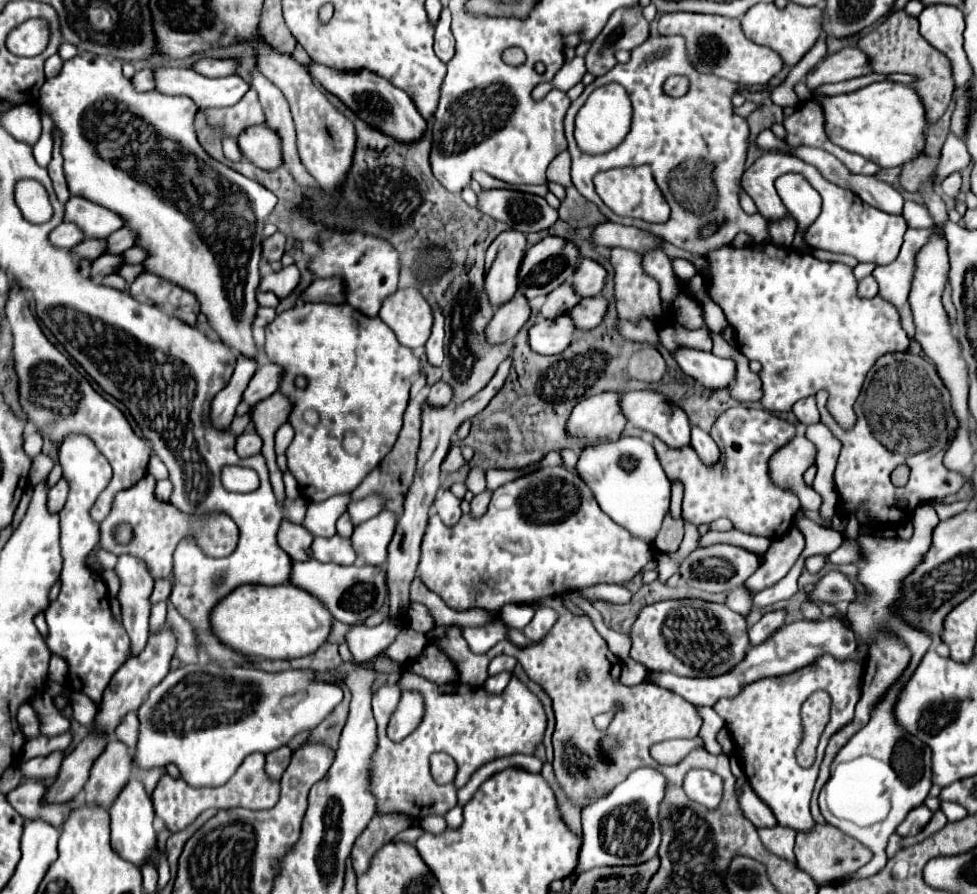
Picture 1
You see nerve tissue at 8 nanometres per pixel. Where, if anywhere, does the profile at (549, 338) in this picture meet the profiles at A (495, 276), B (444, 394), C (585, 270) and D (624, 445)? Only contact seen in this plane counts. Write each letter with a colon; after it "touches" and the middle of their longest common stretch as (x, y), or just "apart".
A: apart
B: apart
C: apart
D: apart

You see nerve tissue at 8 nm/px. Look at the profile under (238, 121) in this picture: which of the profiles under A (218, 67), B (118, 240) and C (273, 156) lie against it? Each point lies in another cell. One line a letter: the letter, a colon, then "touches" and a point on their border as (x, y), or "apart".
A: apart
B: apart
C: touches (248, 126)

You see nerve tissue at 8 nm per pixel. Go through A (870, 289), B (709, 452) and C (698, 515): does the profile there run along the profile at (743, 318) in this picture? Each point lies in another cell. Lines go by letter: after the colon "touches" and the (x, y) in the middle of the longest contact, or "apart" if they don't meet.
A: touches (861, 296)
B: apart
C: touches (768, 410)

